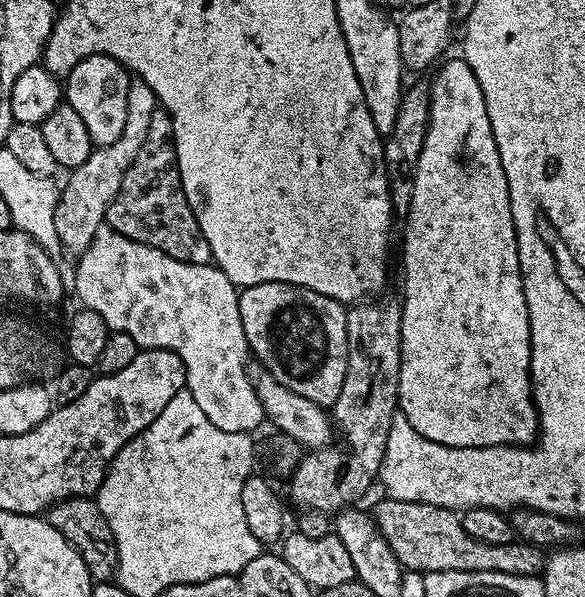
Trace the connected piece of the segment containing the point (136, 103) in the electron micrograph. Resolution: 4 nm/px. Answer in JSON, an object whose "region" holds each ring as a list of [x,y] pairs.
{"region":[[[129,80],[126,95],[126,127],[122,127],[122,135],[118,135],[114,143],[93,148],[86,163],[82,163],[67,174],[68,182],[60,189],[60,201],[54,211],[54,228],[58,231],[61,250],[65,254],[69,253],[72,259],[82,256],[86,247],[90,247],[100,226],[105,224],[106,211],[118,195],[122,179],[130,163],[134,163],[134,155],[138,155],[142,143],[146,143],[146,130],[150,127],[150,118],[154,116],[157,107],[154,91],[150,91],[145,81]]]}

